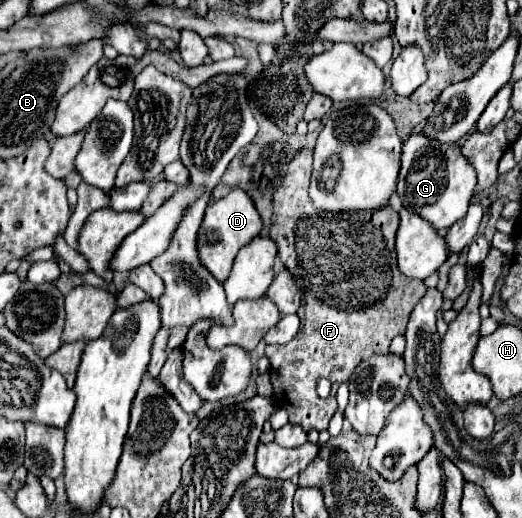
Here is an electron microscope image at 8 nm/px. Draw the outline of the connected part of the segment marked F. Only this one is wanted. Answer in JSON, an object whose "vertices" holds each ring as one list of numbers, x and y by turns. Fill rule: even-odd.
{"vertices":[[302,150,294,156,284,176,282,186,274,192,274,224,270,230,272,240,278,246,280,260,292,272,298,288,302,290,300,332,286,346,266,346,270,360,270,378,274,384,274,400,280,408,286,408,290,422,302,426,306,432,316,428,318,432,328,428,330,418,336,412,336,390,342,382,348,382,354,368,372,354,386,354,394,336,404,334,410,308,424,296,426,286,422,280,412,280,398,270,394,238,400,224,398,214,386,206,382,212,318,212,308,198,312,174,312,152],[320,378,328,378,332,384,330,396,320,398,316,384]]}

